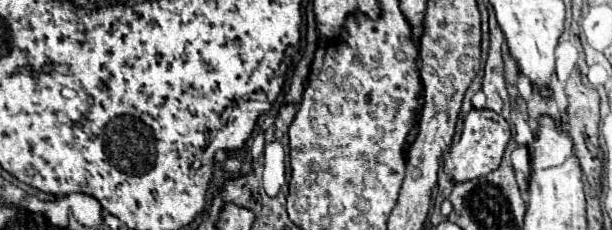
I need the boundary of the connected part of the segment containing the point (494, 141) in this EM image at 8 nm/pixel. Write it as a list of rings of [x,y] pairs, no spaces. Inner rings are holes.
[[[471,110],[463,122],[463,134],[457,144],[451,146],[451,150],[445,156],[443,172],[453,178],[455,182],[467,182],[479,176],[485,176],[499,168],[503,152],[511,140],[509,124],[503,116],[495,114],[493,110]]]

